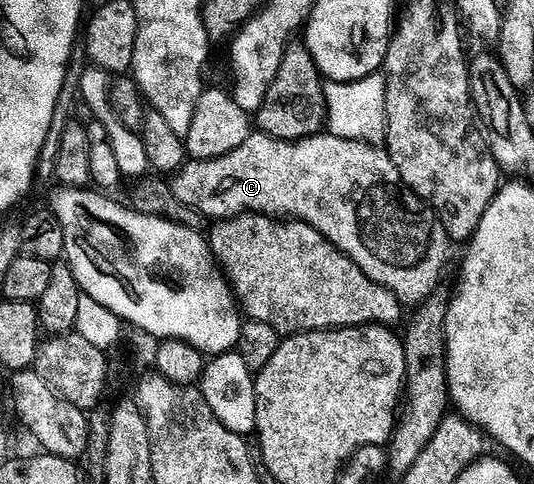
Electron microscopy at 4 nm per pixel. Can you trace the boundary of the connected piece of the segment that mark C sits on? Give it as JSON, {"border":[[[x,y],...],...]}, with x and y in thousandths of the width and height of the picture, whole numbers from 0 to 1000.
{"border":[[[481,271],[440,312],[393,333],[356,331],[322,376],[328,403],[386,450],[427,452],[461,444],[487,444],[513,452],[564,457],[590,469],[635,519],[642,519],[676,556],[684,550],[684,473],[699,473],[699,432],[713,424],[713,390],[728,399],[743,382],[749,357],[736,357],[743,341],[719,306],[704,308],[689,289],[624,283],[603,271],[590,283],[558,291],[532,291]]]}

